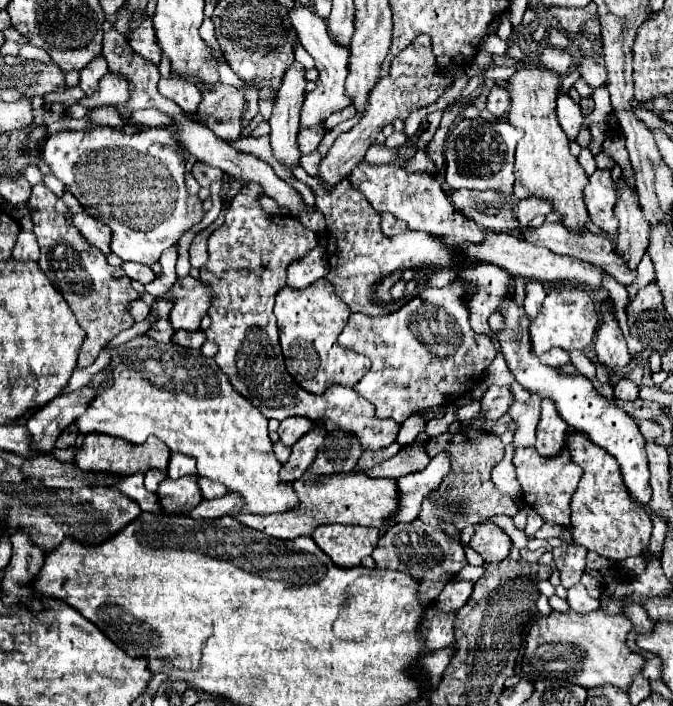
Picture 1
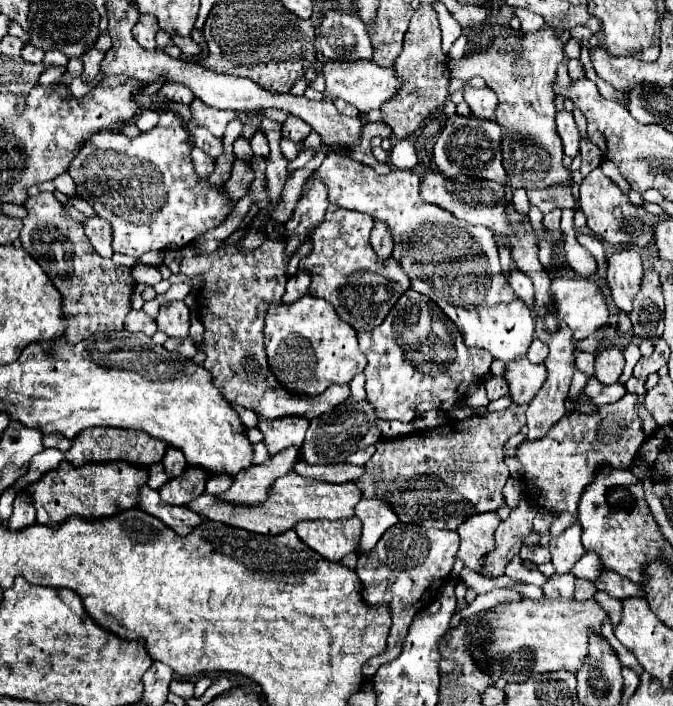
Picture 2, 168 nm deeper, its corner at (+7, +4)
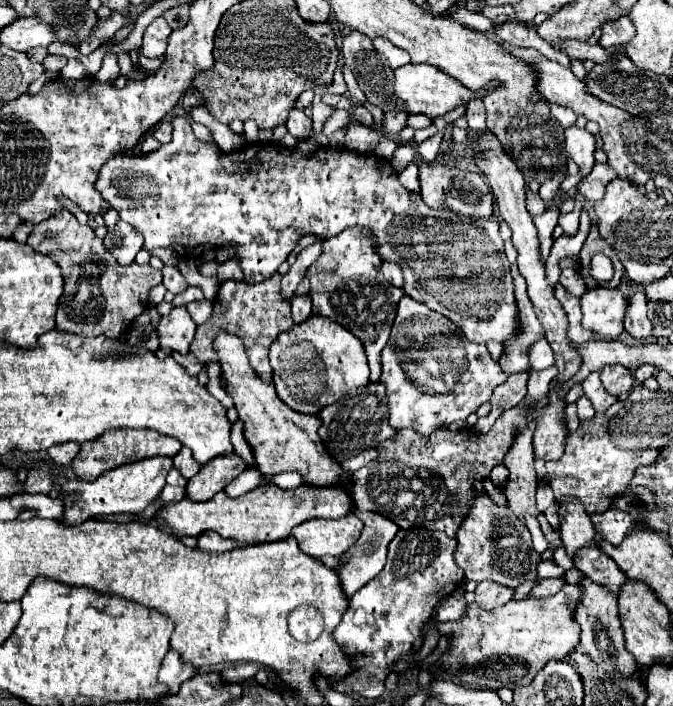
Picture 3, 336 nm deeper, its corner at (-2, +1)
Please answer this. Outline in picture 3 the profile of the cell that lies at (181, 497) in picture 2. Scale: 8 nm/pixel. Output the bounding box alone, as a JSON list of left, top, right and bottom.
[187,454,247,502]

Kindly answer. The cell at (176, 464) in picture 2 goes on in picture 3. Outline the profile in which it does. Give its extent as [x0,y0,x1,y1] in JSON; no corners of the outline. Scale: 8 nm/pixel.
[173,446,201,480]

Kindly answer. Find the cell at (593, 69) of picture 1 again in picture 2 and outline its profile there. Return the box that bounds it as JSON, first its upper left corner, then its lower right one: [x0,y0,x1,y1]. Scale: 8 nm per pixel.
[568,59,586,81]

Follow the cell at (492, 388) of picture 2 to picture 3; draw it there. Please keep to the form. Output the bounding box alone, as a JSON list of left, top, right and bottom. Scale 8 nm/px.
[475,372,529,434]

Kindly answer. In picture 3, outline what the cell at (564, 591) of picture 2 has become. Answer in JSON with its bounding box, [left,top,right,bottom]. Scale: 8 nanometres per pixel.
[529,578,563,598]

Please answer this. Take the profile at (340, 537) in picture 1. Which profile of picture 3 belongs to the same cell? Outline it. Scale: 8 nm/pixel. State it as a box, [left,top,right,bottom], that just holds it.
[291,514,363,556]

